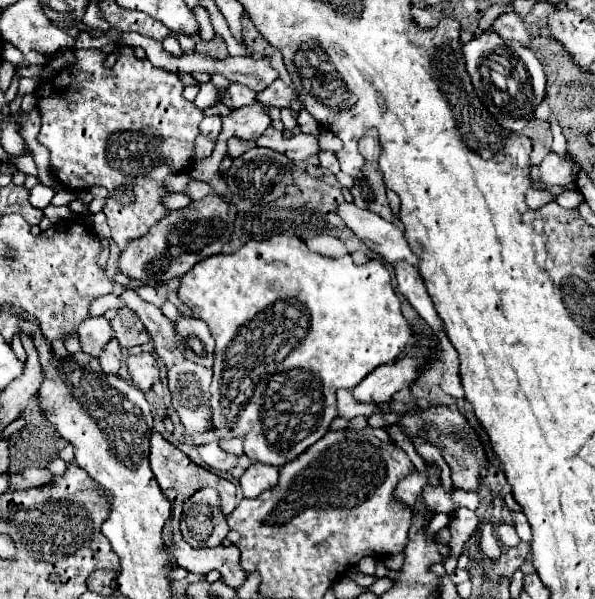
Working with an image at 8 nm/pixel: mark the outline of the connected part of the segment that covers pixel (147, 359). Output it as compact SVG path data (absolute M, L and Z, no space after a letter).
M141 353L137 357L129 357L127 369L129 369L129 375L133 377L133 383L141 391L149 391L153 387L153 383L161 377L159 365L151 353Z

